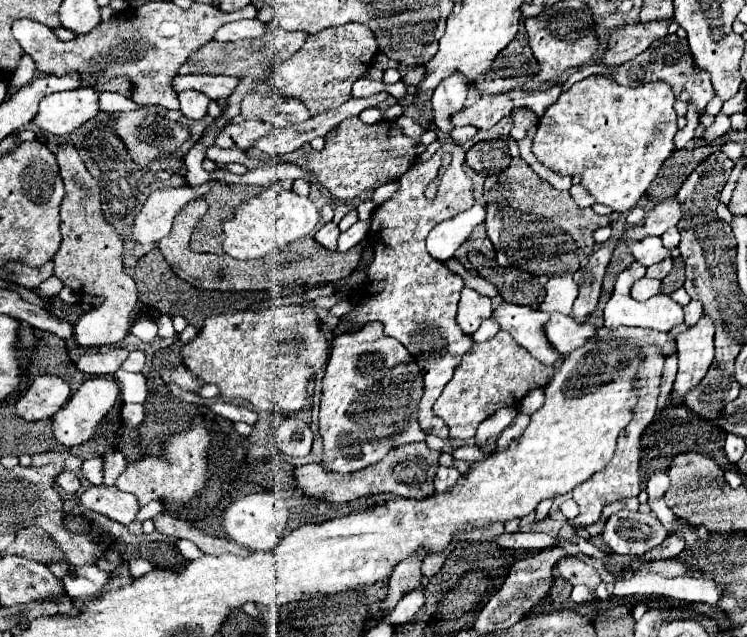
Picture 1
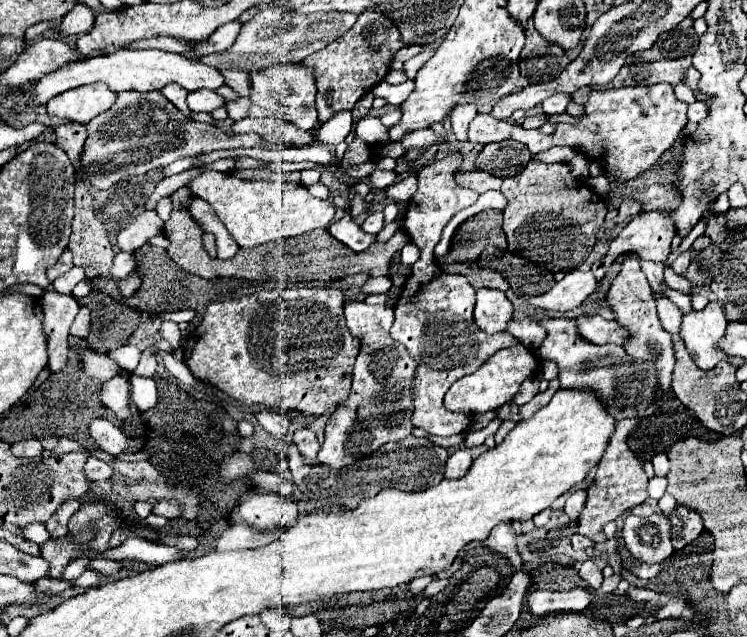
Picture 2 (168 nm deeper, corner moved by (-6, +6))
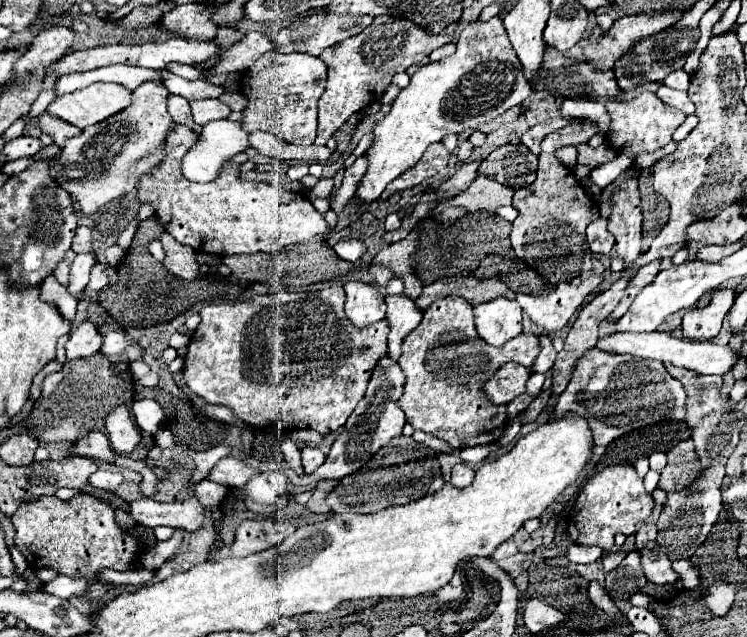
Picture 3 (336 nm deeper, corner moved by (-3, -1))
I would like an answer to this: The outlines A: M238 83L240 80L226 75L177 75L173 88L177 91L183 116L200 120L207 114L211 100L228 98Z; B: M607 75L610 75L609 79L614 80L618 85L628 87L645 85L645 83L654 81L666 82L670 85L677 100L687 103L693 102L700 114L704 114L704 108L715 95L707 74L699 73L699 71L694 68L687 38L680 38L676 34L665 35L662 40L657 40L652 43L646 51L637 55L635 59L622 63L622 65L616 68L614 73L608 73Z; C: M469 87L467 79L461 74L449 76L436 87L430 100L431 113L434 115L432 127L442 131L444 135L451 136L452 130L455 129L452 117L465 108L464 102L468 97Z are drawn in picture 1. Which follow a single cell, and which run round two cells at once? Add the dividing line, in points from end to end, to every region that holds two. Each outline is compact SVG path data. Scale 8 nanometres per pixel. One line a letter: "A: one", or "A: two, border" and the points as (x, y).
A: two, border (177, 93), (181, 90), (193, 89), (206, 94), (211, 99)
B: one
C: one

